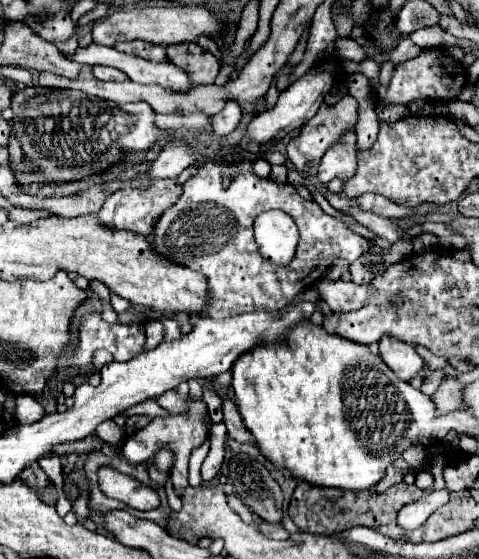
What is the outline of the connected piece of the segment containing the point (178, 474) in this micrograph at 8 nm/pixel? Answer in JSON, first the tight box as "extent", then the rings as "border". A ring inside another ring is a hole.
{"extent":[122,399,208,497],"border":[[[190,399],[190,413],[188,415],[166,415],[166,417],[152,419],[150,425],[146,425],[144,429],[136,431],[132,437],[126,439],[126,443],[122,447],[122,455],[128,459],[128,463],[138,465],[138,463],[144,463],[144,459],[152,459],[160,449],[172,451],[174,469],[170,473],[170,479],[172,479],[176,495],[182,497],[184,489],[188,487],[188,459],[190,459],[190,453],[192,453],[192,449],[200,447],[206,439],[206,431],[208,431],[206,423],[204,423],[206,415],[208,415],[206,405],[202,401],[192,401]]]}

